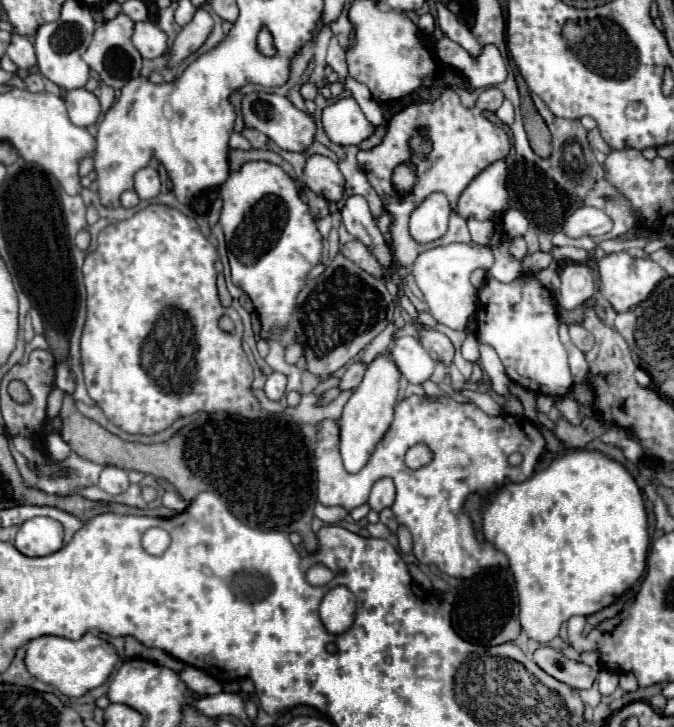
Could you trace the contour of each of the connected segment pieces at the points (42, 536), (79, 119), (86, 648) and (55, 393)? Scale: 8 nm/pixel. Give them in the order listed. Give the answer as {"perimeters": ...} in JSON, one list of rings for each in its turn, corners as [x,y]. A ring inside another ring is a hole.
{"perimeters":[[[[34,517],[26,521],[14,541],[14,547],[28,557],[52,555],[62,549],[64,529],[58,521],[50,517]]],[[[84,87],[80,89],[70,89],[64,95],[66,109],[70,115],[70,121],[80,127],[90,127],[98,121],[100,117],[100,103],[94,93],[86,91]]],[[[86,633],[78,641],[62,637],[38,637],[26,645],[28,671],[68,697],[82,697],[90,689],[106,683],[106,679],[114,671],[114,663],[116,649],[106,639],[100,639],[100,635],[94,633]]],[[[54,387],[54,389],[52,389],[52,393],[50,393],[50,397],[48,397],[48,417],[50,417],[50,419],[52,419],[52,417],[56,417],[56,415],[60,413],[62,395],[64,395],[64,391],[60,391],[58,387]]]]}

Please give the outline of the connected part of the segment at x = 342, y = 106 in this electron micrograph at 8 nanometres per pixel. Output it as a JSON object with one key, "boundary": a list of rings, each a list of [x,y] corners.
{"boundary":[[[342,97],[322,109],[322,127],[332,143],[360,145],[374,133],[374,125],[366,119],[354,97]]]}

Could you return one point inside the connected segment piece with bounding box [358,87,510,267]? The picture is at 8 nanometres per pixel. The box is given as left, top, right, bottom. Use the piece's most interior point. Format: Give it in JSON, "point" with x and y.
{"point":[463,143]}

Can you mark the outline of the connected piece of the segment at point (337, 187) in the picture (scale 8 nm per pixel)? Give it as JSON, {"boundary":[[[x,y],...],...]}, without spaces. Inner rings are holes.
{"boundary":[[[312,155],[304,167],[304,185],[328,201],[340,201],[344,195],[344,177],[336,161],[324,155]]]}

